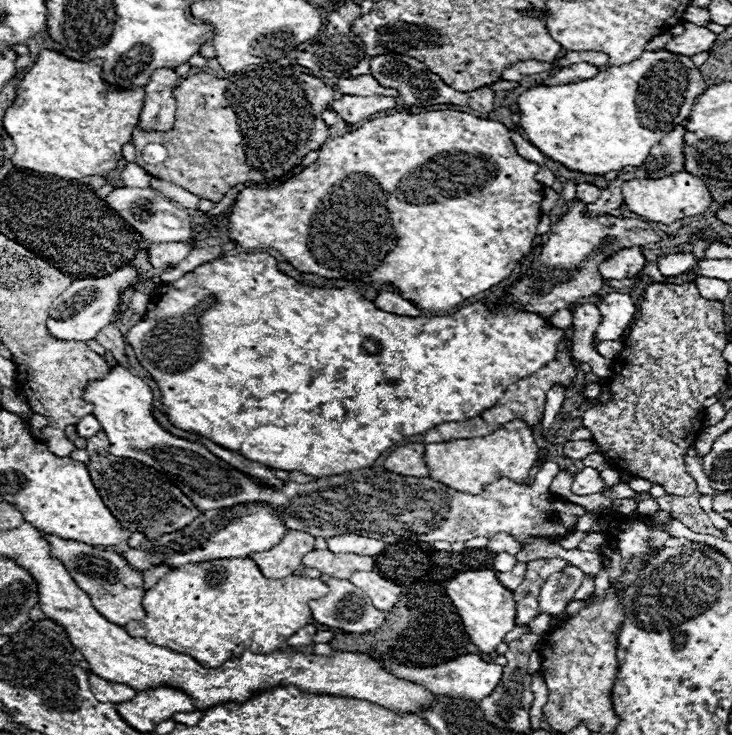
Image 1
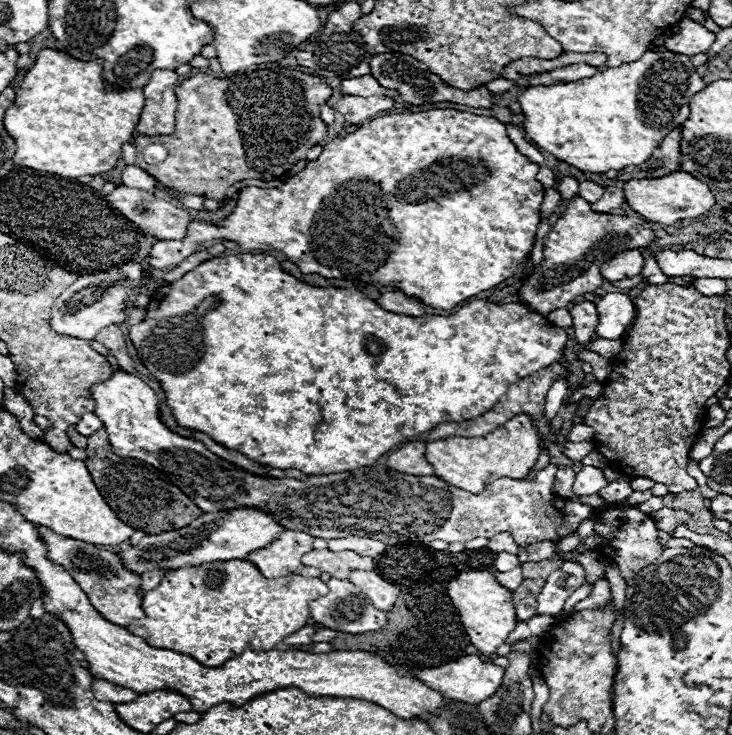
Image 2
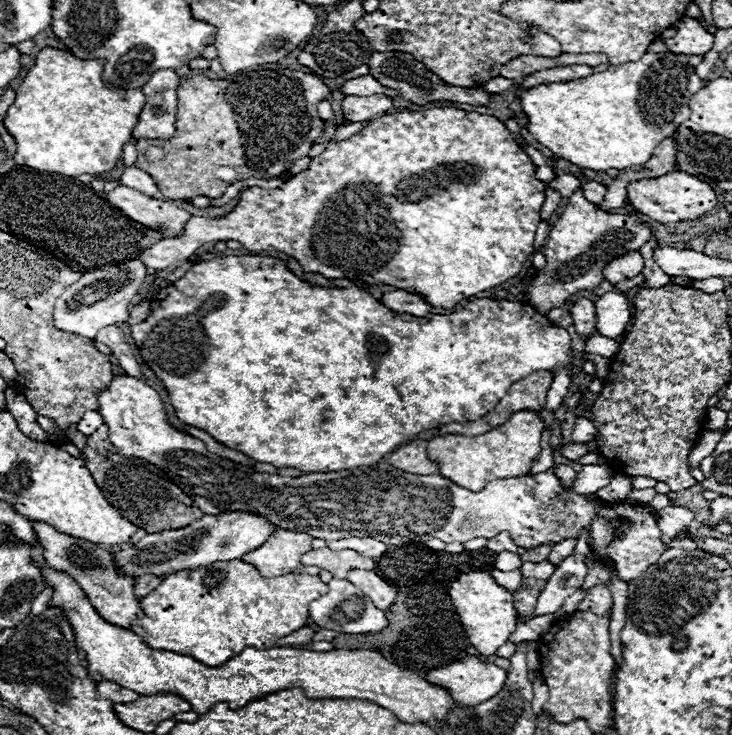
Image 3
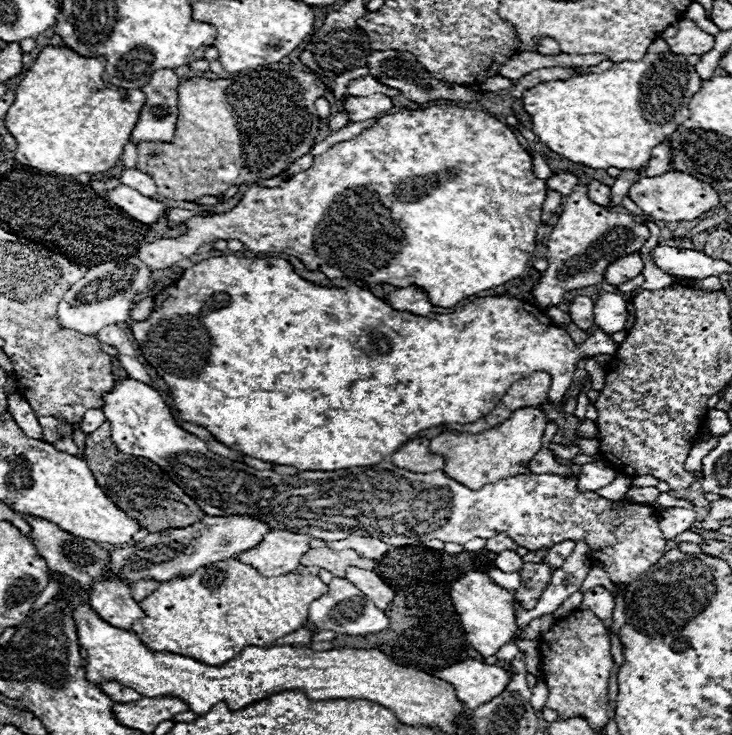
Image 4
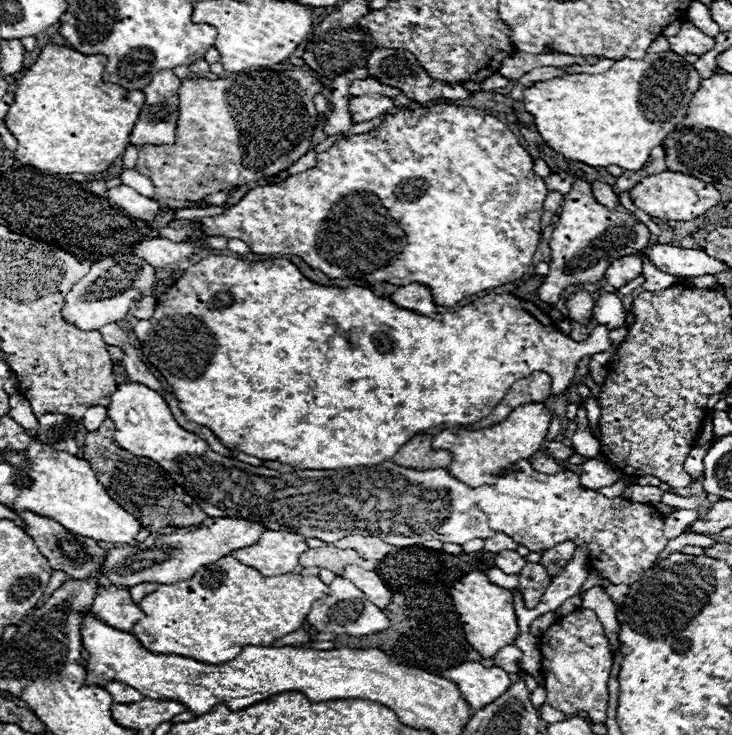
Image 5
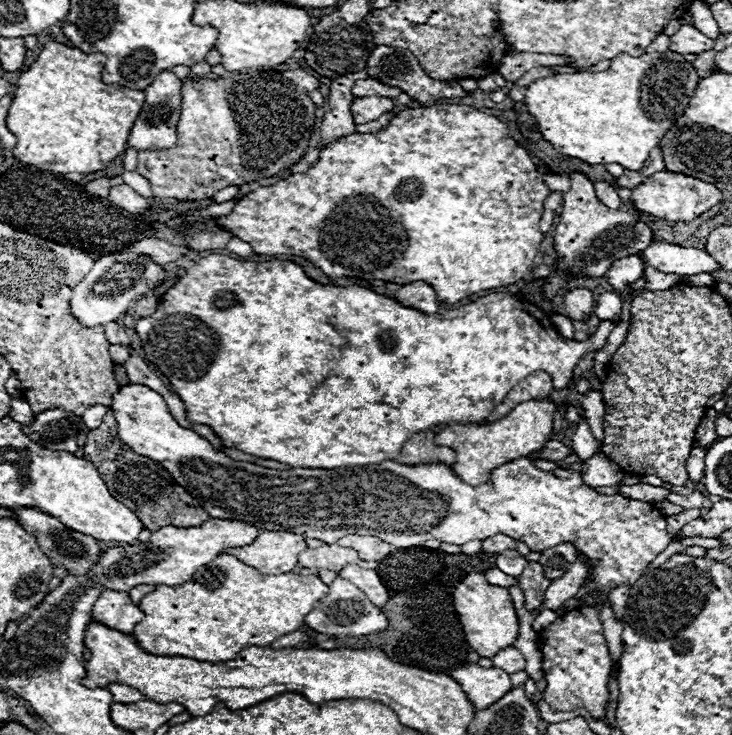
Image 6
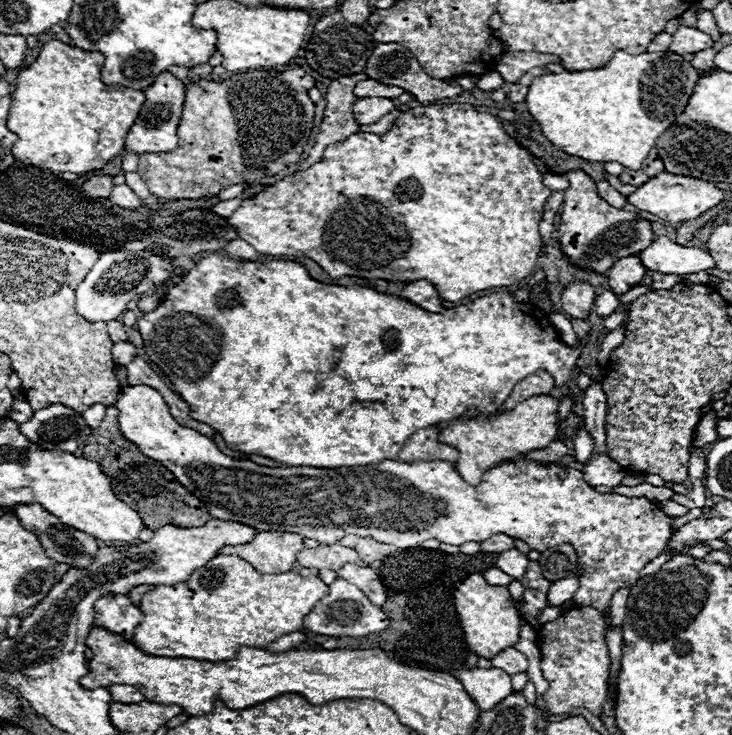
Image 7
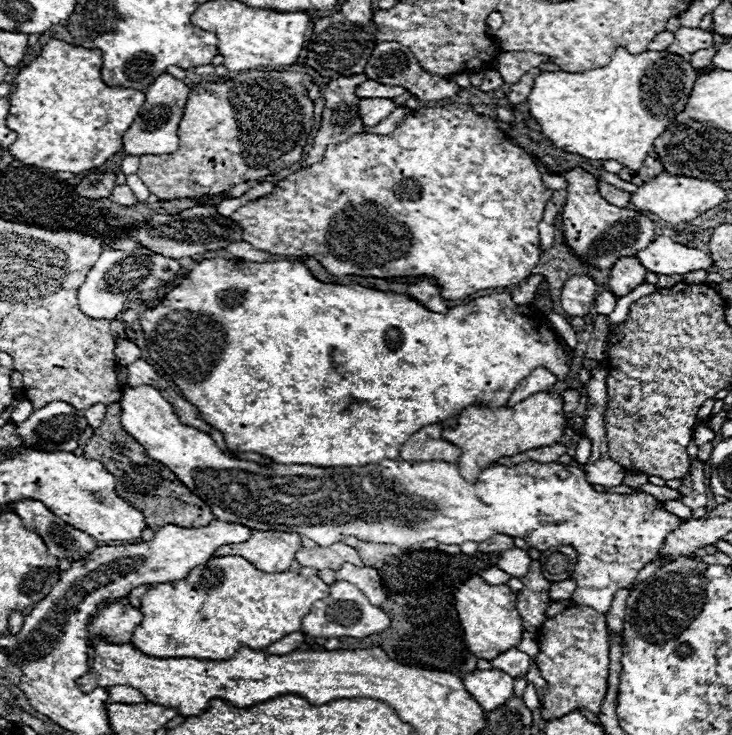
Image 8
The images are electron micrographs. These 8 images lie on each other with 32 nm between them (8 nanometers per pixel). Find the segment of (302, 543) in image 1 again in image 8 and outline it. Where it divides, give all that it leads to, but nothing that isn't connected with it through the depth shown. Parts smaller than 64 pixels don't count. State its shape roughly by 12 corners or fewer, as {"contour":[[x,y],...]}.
{"contour":[[254,530],[214,556],[242,556],[262,572],[286,572],[300,534]]}

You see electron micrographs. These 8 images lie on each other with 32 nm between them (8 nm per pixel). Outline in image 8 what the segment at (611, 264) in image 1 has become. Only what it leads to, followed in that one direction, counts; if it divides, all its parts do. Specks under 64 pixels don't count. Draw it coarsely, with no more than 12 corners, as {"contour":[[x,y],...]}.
{"contour":[[634,256],[610,268],[610,292],[616,298],[644,284],[648,270]]}

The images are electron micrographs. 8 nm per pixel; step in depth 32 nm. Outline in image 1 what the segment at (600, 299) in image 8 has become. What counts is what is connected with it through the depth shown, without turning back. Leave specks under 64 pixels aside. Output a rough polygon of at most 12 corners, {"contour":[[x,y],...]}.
{"contour":[[628,294],[598,304],[596,340],[620,340],[636,314]]}

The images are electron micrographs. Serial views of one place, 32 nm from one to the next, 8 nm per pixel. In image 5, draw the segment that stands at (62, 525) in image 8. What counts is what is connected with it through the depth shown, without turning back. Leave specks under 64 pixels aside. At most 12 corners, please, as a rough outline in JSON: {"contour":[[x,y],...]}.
{"contour":[[22,510],[52,568],[92,576],[106,552],[56,520]]}

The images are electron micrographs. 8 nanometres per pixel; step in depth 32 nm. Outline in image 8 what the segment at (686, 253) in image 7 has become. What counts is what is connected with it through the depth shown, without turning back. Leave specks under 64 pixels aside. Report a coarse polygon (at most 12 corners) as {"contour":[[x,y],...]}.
{"contour":[[658,236],[636,258],[646,270],[682,276],[706,270],[702,250]]}

